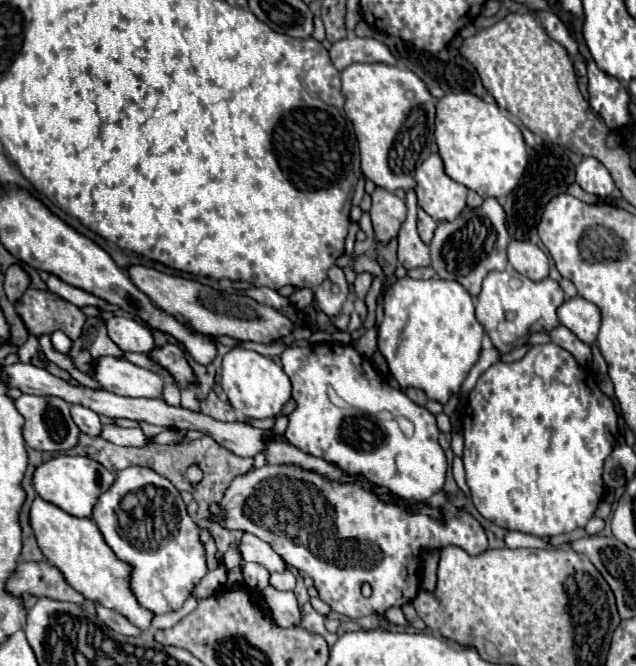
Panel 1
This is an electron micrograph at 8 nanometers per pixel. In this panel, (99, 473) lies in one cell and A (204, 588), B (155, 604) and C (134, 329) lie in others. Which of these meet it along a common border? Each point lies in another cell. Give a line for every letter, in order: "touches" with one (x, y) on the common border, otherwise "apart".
A: apart
B: touches (101, 495)
C: apart

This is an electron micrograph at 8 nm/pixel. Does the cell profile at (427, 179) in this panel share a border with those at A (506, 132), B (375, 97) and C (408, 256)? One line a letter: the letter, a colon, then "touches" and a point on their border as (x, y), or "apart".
A: touches (449, 175)
B: touches (416, 169)
C: touches (416, 197)

